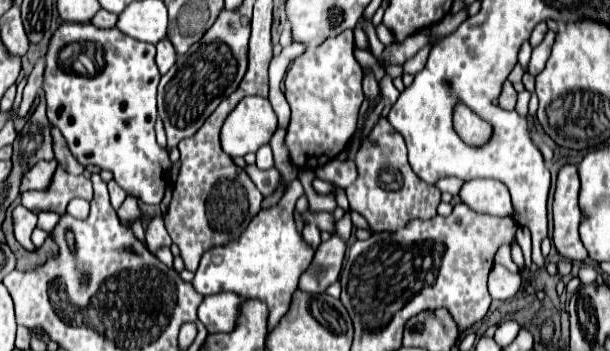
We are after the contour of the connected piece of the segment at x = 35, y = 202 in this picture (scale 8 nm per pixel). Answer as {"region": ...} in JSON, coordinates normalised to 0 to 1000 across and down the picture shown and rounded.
{"region":[[[93,473],[89,513],[75,541],[49,541],[36,553],[36,587],[52,604],[89,598],[105,610],[118,564],[151,570],[151,519],[141,501],[118,501],[102,473]]]}

